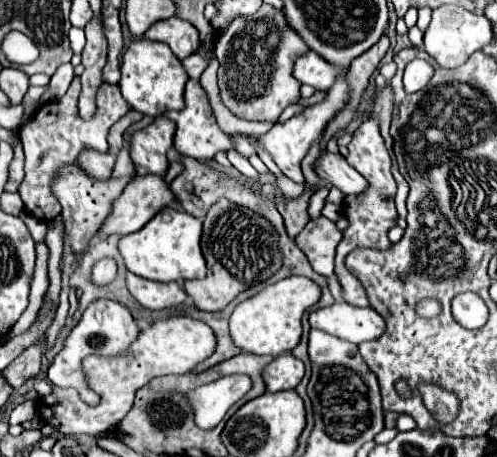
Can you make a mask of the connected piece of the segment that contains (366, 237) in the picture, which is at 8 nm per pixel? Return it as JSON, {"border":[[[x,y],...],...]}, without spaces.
{"border":[[[364,120],[360,124],[360,128],[354,132],[354,138],[352,142],[348,144],[348,150],[350,154],[346,156],[348,164],[352,168],[356,168],[366,180],[368,180],[368,188],[364,194],[360,196],[352,196],[352,198],[344,198],[344,214],[348,218],[348,228],[342,232],[342,242],[338,244],[336,248],[336,278],[342,286],[342,296],[344,296],[344,302],[352,304],[352,306],[368,306],[368,298],[366,298],[366,292],[362,288],[362,284],[348,272],[348,268],[344,266],[344,258],[348,252],[352,252],[354,248],[388,248],[390,246],[390,240],[386,236],[386,232],[396,226],[396,206],[394,206],[394,194],[396,194],[396,180],[390,172],[390,166],[392,166],[392,160],[390,160],[390,154],[384,146],[384,138],[380,136],[380,130],[378,130],[378,122],[376,120]]]}

